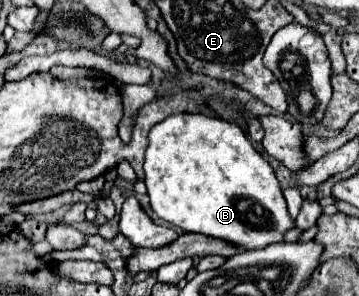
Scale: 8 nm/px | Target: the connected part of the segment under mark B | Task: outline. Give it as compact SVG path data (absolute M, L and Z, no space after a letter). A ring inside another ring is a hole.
M174 114L158 122L150 130L148 140L144 182L148 186L150 206L162 220L182 228L182 232L204 234L246 250L284 242L284 234L294 228L294 220L288 214L274 168L260 152L256 152L252 142L236 124L220 118L208 118L204 114Z

